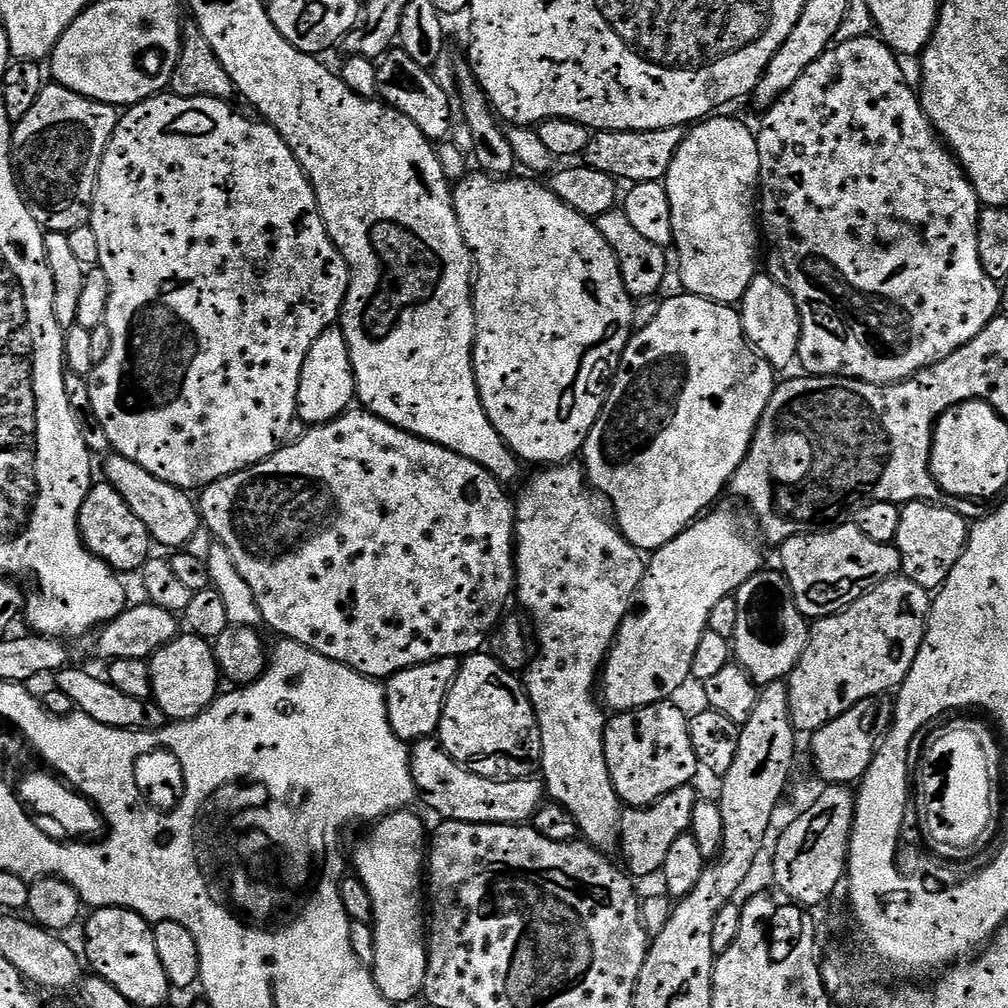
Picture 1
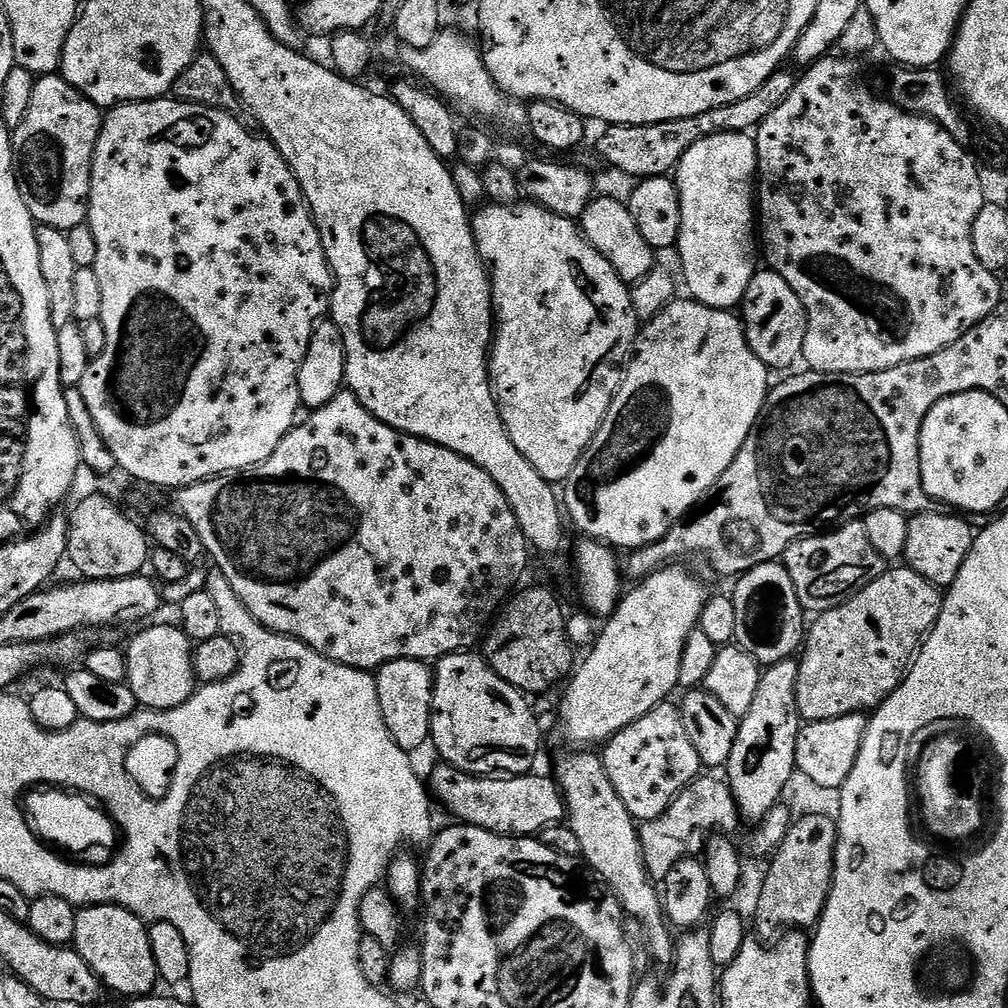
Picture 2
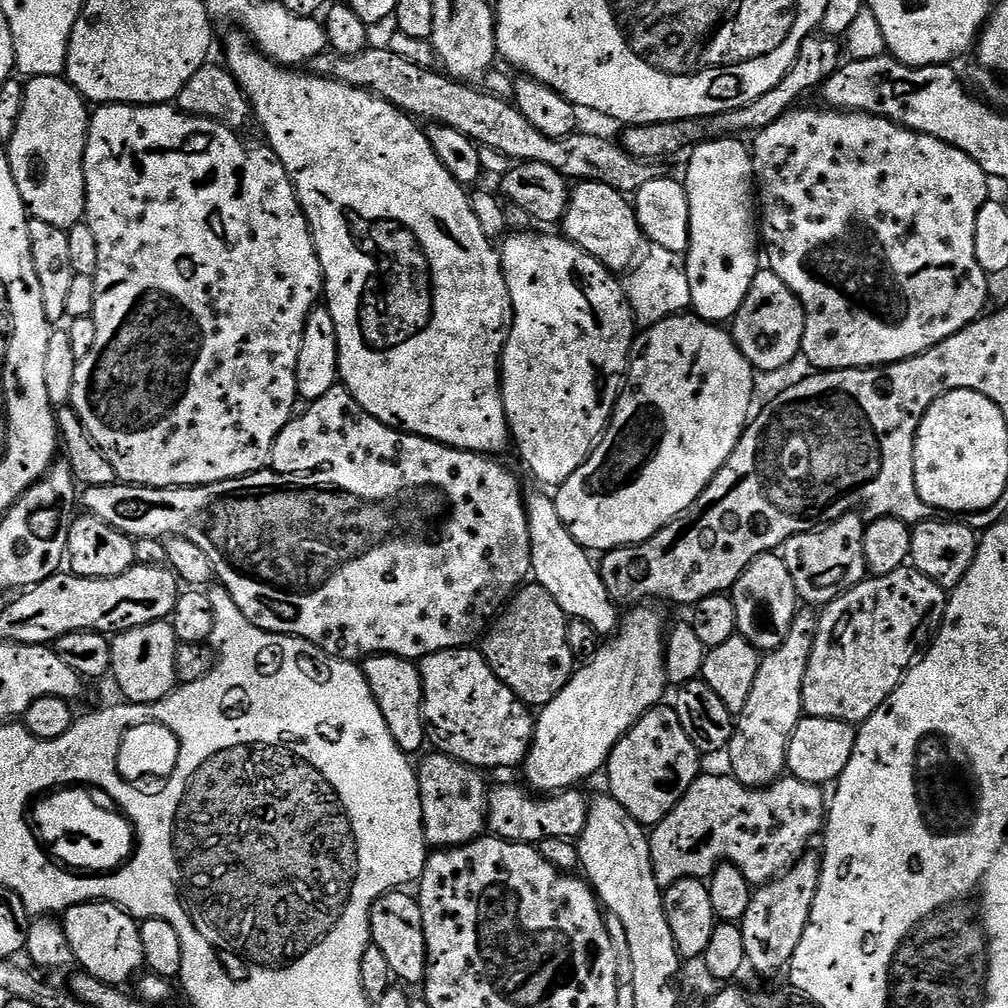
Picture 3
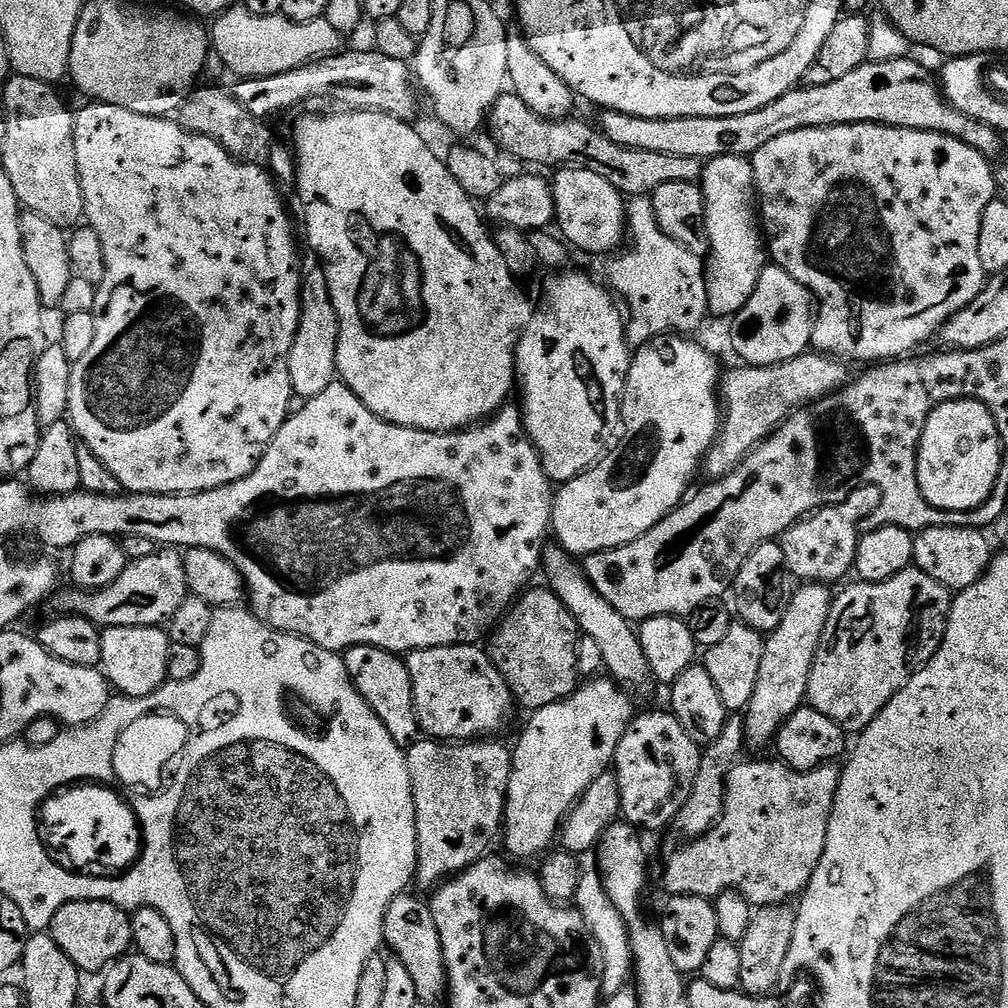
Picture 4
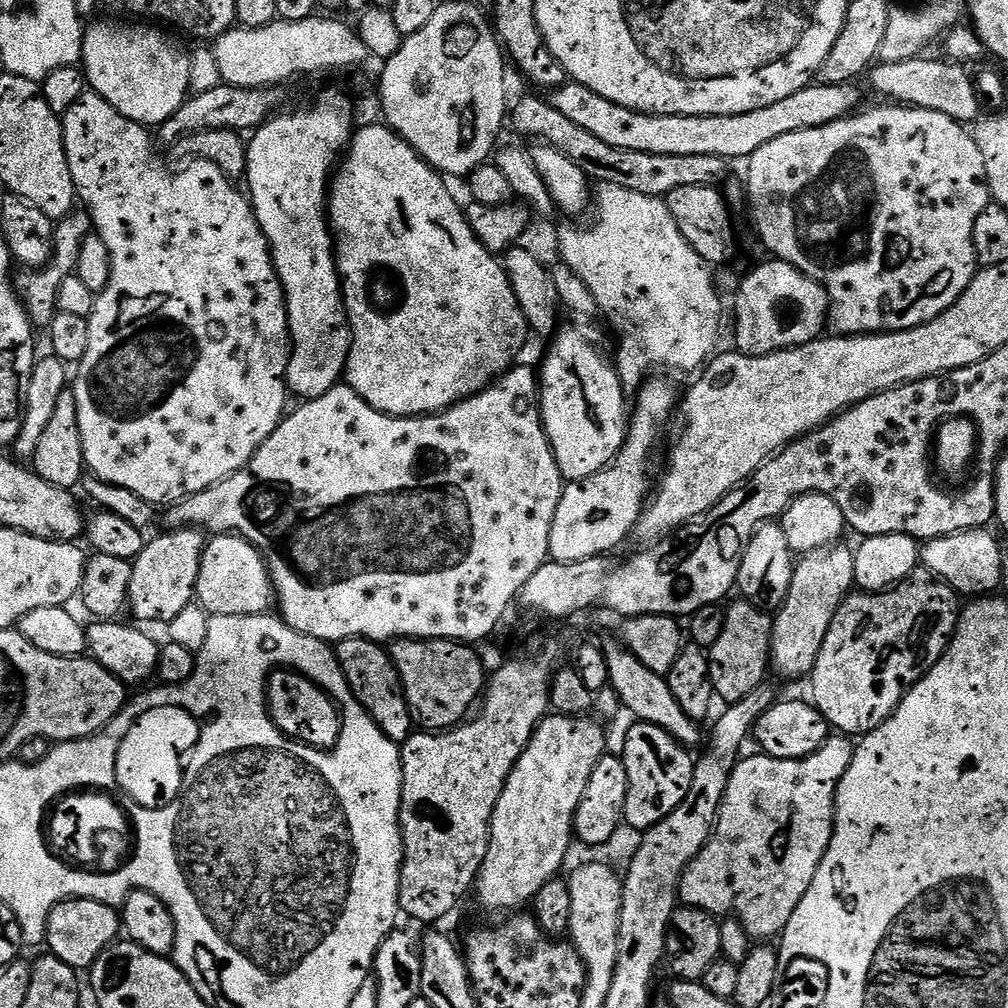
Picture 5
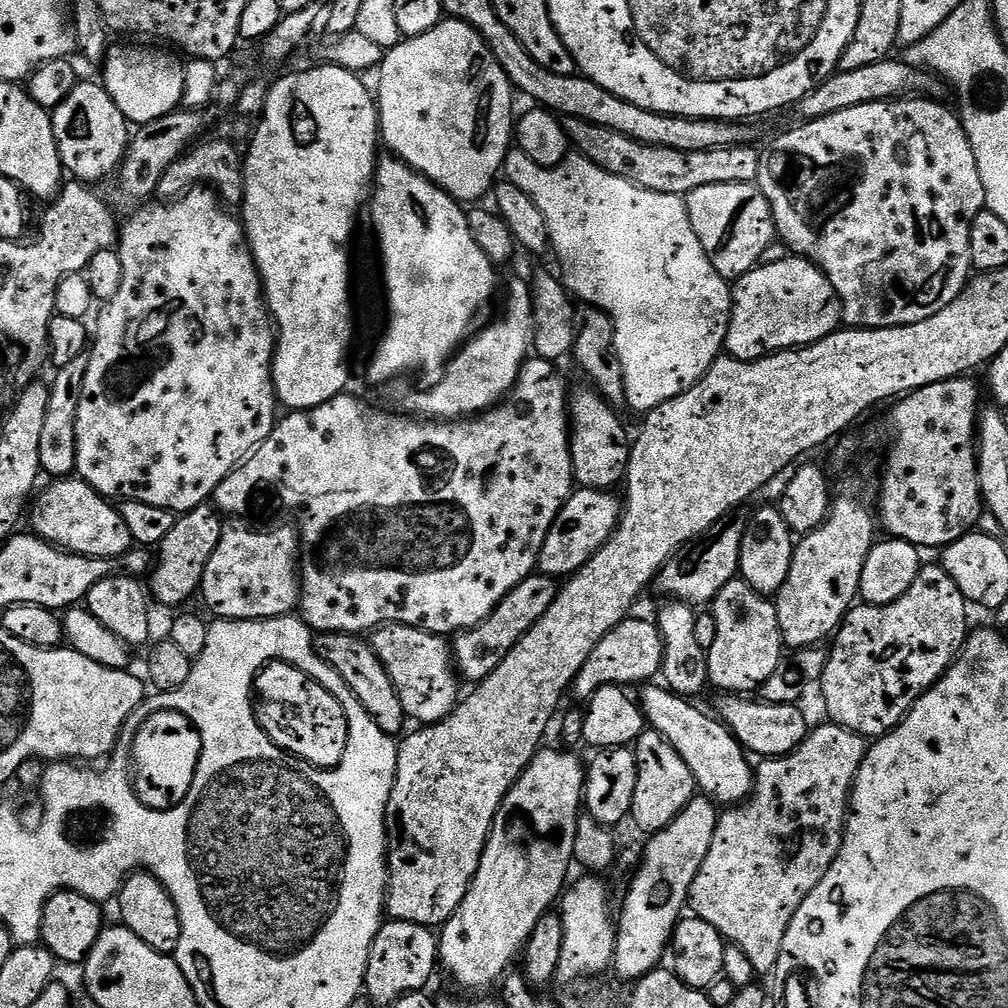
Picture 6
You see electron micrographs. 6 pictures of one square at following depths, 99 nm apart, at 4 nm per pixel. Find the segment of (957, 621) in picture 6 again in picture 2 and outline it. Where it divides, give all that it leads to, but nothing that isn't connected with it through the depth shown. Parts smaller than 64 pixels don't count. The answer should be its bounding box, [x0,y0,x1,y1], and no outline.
[796,566,942,721]

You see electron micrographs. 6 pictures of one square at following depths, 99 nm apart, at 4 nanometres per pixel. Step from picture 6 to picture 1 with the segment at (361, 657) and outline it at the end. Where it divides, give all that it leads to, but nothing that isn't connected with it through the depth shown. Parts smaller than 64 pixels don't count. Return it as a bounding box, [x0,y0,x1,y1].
[383,656,460,742]

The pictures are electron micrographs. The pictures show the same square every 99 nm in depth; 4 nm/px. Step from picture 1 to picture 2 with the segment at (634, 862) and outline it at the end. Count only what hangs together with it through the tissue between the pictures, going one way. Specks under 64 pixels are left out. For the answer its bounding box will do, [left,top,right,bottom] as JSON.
[639,774,741,881]

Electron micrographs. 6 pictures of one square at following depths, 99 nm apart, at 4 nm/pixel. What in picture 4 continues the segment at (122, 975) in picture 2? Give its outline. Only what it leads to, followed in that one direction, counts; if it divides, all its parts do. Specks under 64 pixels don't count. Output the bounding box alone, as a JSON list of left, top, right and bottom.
[50,900,133,973]

